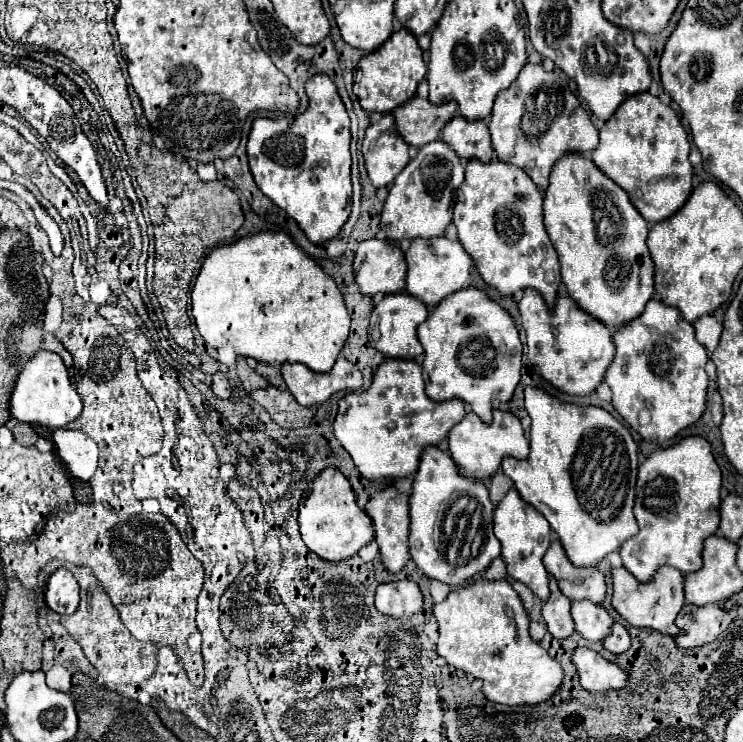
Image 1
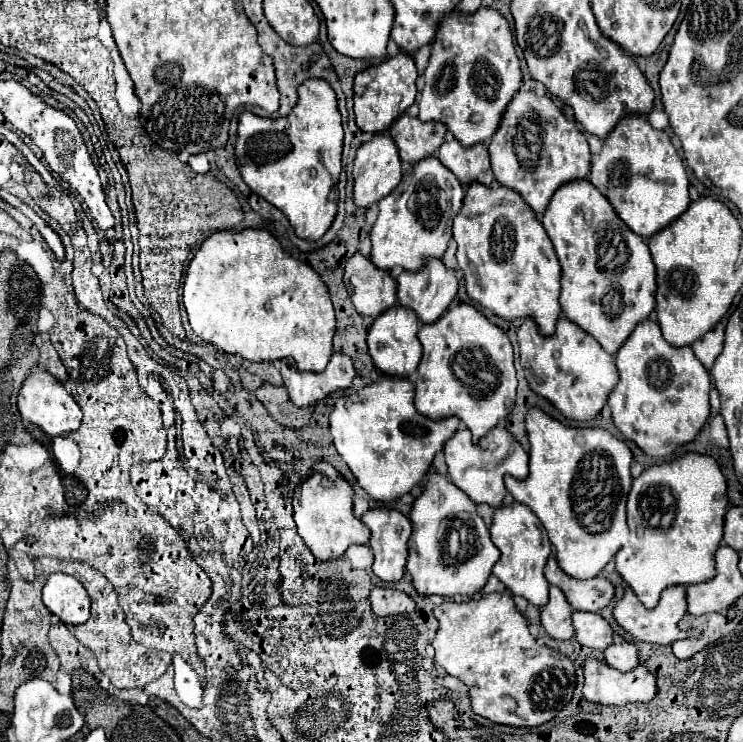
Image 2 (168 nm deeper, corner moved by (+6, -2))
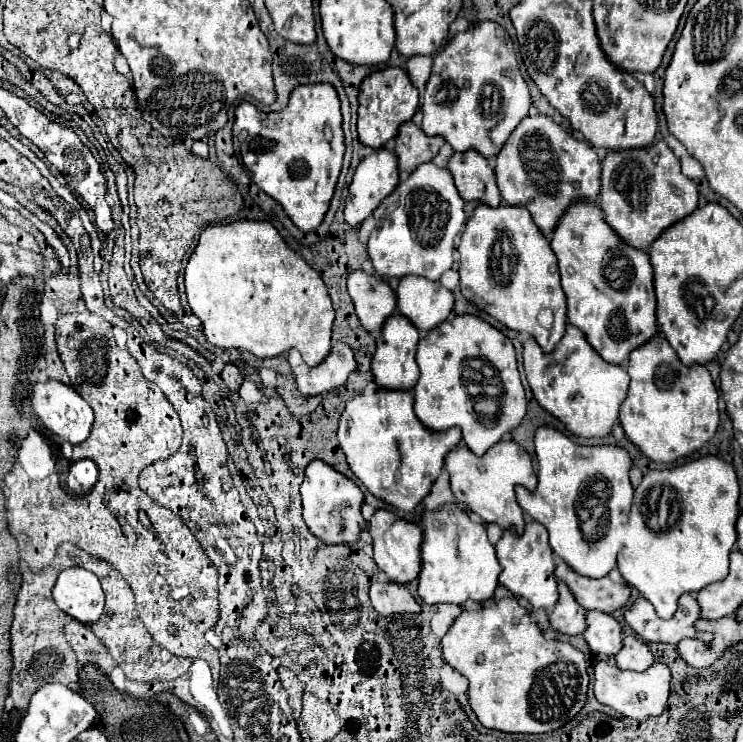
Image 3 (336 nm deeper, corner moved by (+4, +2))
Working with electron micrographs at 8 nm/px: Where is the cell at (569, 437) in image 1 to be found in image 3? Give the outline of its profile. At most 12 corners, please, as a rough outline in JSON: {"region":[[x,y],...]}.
{"region":[[538,428],[518,504],[604,578],[624,548],[630,454]]}

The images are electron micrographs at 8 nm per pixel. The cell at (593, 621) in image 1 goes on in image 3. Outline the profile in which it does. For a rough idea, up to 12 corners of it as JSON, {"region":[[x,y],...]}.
{"region":[[588,612],[582,634],[594,654],[622,650],[622,626],[604,612]]}

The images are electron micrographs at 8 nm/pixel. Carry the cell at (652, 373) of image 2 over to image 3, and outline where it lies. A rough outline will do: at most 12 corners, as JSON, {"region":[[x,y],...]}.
{"region":[[664,334],[628,358],[622,428],[672,464],[720,422],[704,366]]}

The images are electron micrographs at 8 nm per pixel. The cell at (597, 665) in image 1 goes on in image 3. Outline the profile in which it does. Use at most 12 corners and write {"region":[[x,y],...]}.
{"region":[[594,664],[598,702],[626,718],[660,716],[670,696],[670,670],[646,672]]}

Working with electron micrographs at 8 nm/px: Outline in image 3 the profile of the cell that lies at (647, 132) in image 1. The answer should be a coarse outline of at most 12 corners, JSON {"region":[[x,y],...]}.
{"region":[[664,140],[608,152],[598,204],[648,250],[698,208],[698,186]]}

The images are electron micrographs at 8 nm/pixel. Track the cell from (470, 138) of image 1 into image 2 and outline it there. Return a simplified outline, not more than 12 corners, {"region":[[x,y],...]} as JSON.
{"region":[[444,140],[438,160],[468,186],[490,186],[494,174],[484,144]]}

